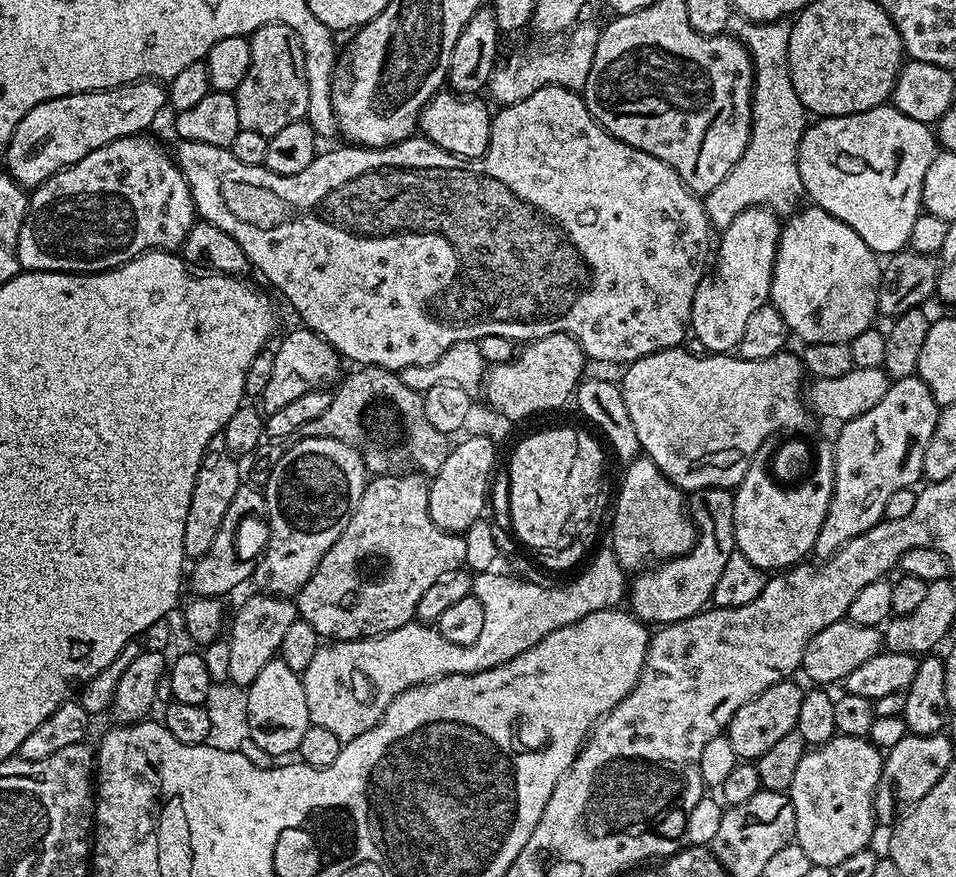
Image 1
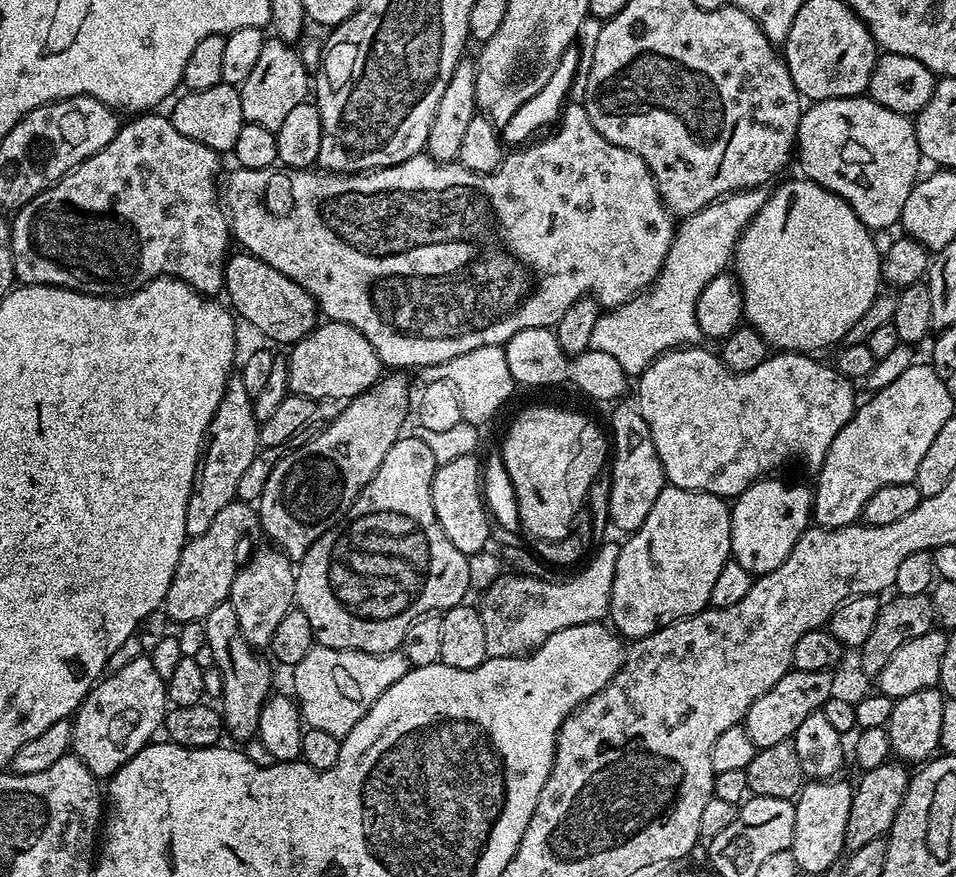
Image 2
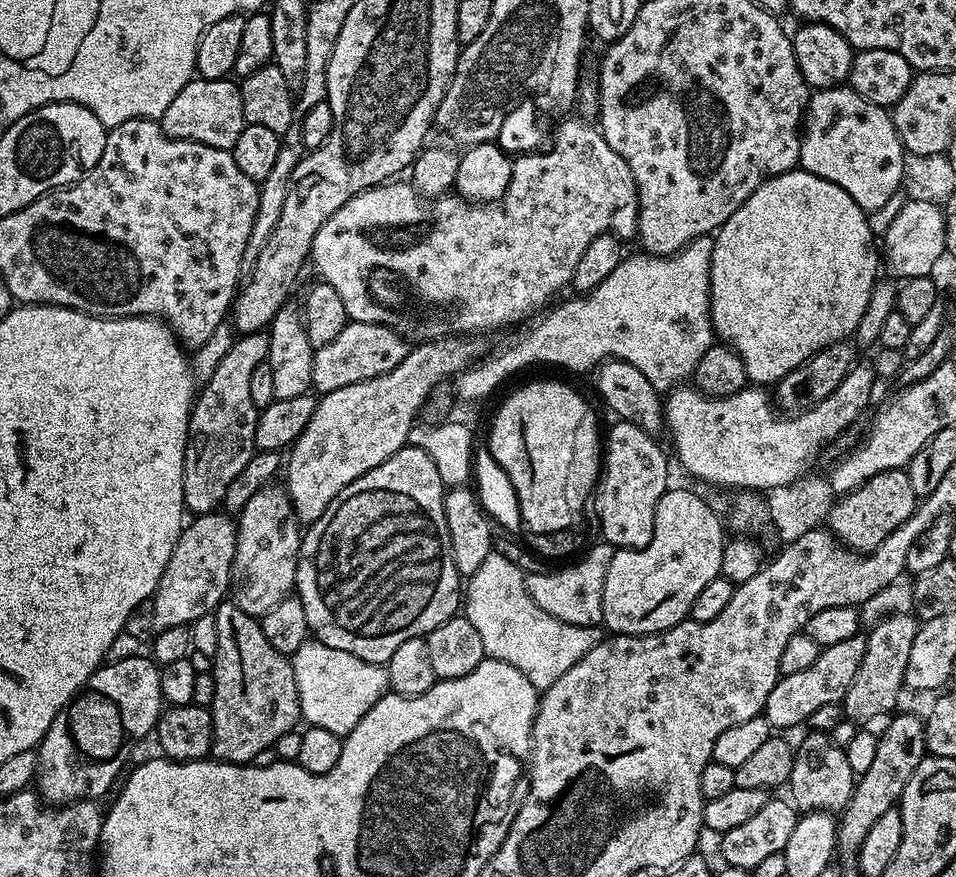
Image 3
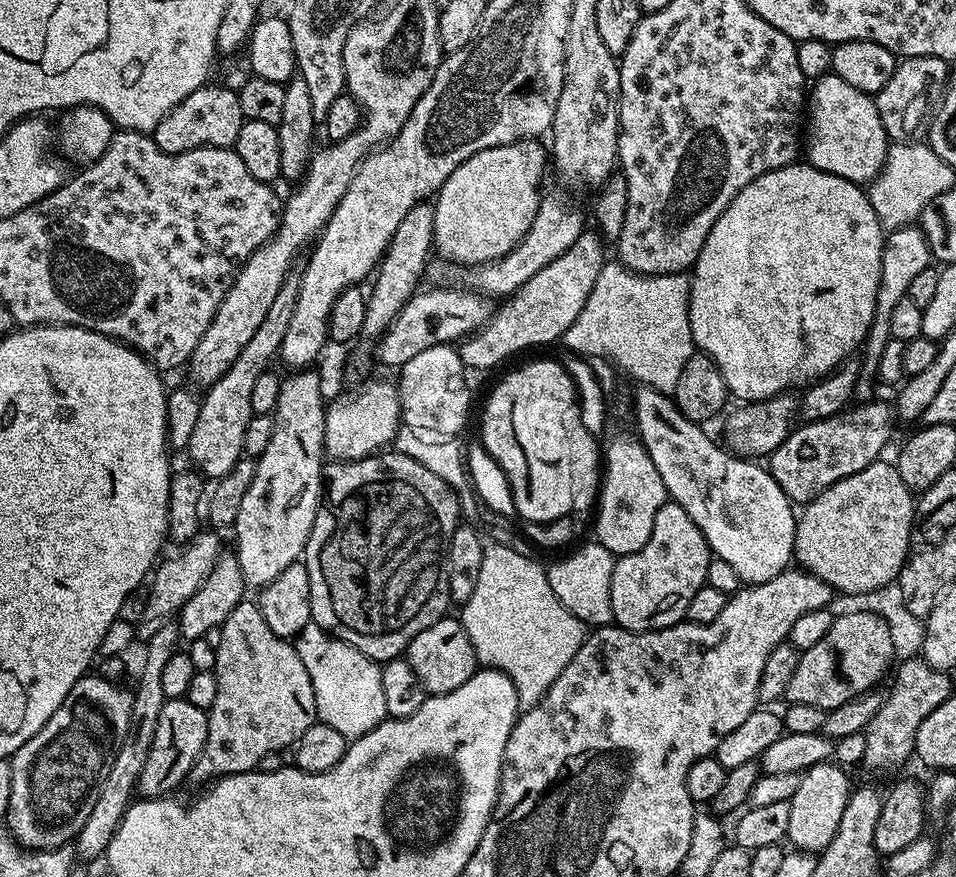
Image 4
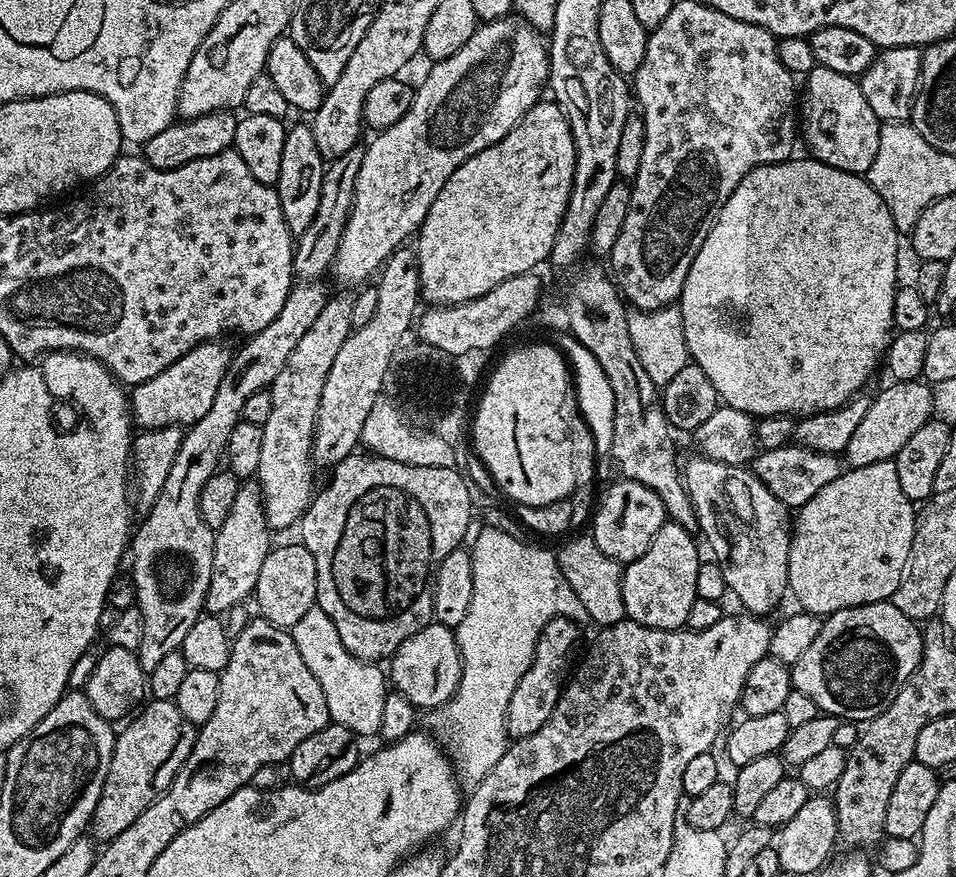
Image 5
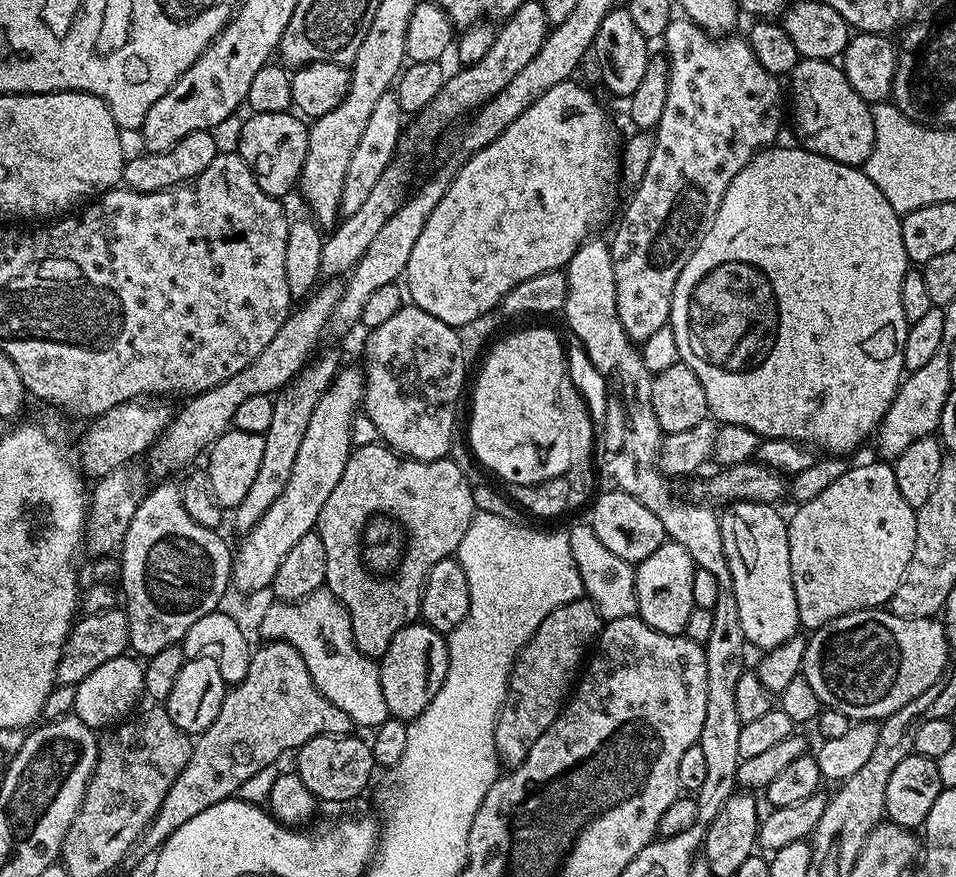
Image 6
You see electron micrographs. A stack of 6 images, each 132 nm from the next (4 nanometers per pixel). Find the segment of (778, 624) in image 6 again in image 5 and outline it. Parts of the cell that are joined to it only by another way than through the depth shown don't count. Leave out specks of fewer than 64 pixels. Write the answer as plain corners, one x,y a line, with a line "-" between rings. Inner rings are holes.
699,454
693,455
693,460
683,461
682,475
684,478
684,485
688,488
688,496
692,500
692,505
696,511
696,518
698,521
699,531
704,531
704,536
708,539
708,544
712,547
711,555
718,561
722,574
728,583
728,592
731,595
736,595
740,599
740,604
745,613
761,618
767,617
768,611
779,602
783,596
788,592
788,551
790,550
790,542
792,541
790,535
790,512
785,508
782,502
778,502
778,498
774,498
774,494
770,494
770,490
766,490
766,486
762,486
762,482
758,482
758,478
744,466
730,466
726,462
714,462
710,458
701,456

